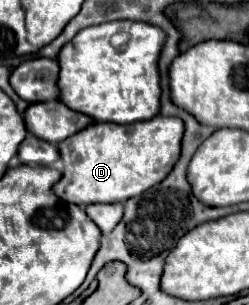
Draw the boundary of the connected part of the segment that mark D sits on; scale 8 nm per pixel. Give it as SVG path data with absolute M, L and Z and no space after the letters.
M156 116L152 120L126 124L126 126L94 122L58 144L64 172L52 190L62 202L76 204L80 208L84 208L88 204L124 202L124 200L148 190L150 186L158 184L160 180L164 180L164 176L168 176L168 172L176 164L176 156L180 156L180 136L182 136L180 120L164 118L164 116Z

